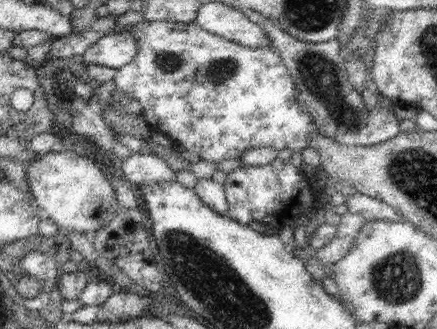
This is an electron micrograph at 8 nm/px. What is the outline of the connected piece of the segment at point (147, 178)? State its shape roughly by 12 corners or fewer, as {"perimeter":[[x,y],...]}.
{"perimeter":[[147,150],[114,168],[135,186],[176,180],[167,161]]}

